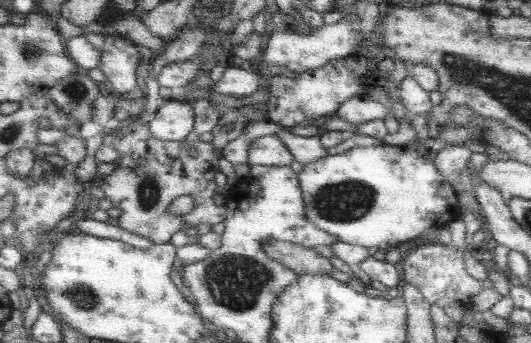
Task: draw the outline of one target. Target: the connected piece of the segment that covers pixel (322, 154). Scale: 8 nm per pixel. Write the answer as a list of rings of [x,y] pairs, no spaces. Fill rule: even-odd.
[[[291,129],[281,131],[277,135],[287,143],[289,151],[295,155],[295,159],[301,165],[311,165],[311,163],[317,163],[331,155],[329,149],[323,145],[321,137],[301,137],[301,135],[293,133]]]

